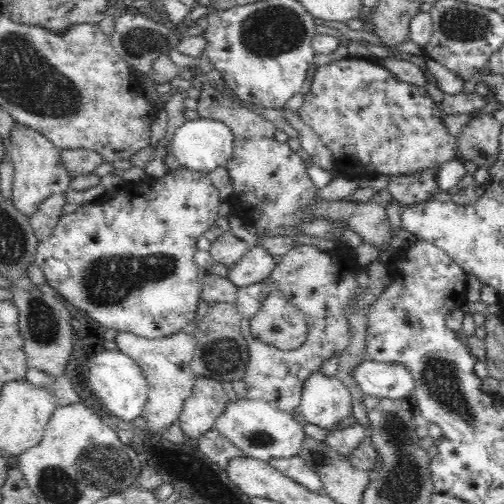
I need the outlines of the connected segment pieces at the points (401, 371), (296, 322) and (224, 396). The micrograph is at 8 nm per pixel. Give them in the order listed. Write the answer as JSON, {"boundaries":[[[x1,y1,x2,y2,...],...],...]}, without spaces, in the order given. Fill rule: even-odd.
{"boundaries":[[[360,362,352,370,356,386,364,392,364,398,376,400,408,400,414,388,410,372,400,364,388,362]],[[274,290,252,318,252,334,266,346,298,350,308,340,308,320,280,290]],[[198,376,178,418,184,436,196,440,202,434,208,434,208,430,214,430,216,418,220,418,234,400,240,400,240,396,234,392,232,382]]]}

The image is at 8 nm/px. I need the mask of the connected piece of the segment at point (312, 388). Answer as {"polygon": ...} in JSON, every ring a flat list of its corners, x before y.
{"polygon":[[314,370,302,388,300,412,306,424,316,424,330,432,352,414,352,398,346,384,338,376,326,376]]}

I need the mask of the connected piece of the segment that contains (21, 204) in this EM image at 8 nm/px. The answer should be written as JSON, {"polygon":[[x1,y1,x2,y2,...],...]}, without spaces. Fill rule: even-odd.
{"polygon":[[16,124,16,128,12,130,8,142,8,152,12,156,14,162,14,188,12,188,12,200,16,204,16,208,24,214,24,216,32,216,36,214,36,210,40,208,40,204,48,202,52,196,62,196,68,190,72,190,72,176,68,174,64,160,62,160,62,148,54,146,48,138,44,138,40,132,36,130,28,130,26,126]]}

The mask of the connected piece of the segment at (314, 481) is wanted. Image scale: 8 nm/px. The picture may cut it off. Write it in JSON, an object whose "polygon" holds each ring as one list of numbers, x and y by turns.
{"polygon":[[290,456,290,458,272,458,270,460,270,466,276,468,280,474,292,478,294,482,298,482,300,486,304,486,306,490,314,492,314,494,326,494,324,490,324,484,322,484,322,478,308,470,308,466,304,464,302,458,298,456]]}

